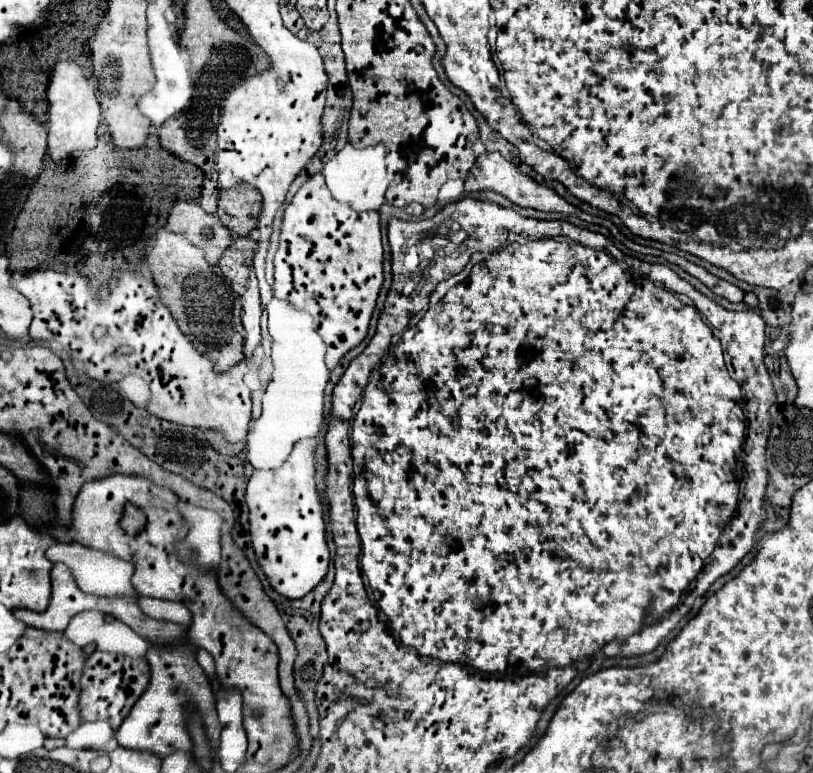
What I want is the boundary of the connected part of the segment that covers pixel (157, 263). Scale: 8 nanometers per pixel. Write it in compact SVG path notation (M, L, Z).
M160 229L152 249L148 251L148 267L160 291L162 303L170 309L182 333L192 339L198 353L214 361L216 371L228 371L244 359L242 351L242 305L232 283L224 279L218 267L210 267L204 253L196 249L184 235Z

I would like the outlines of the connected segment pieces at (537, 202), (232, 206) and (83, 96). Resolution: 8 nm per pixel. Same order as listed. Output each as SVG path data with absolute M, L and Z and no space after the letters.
M500 153L480 155L464 181L464 189L466 189L466 193L470 193L470 191L496 191L496 193L504 195L506 199L510 199L518 207L530 207L530 209L538 209L538 211L556 211L556 213L572 215L572 205L566 199L562 199L554 189L540 185L532 177L520 173L518 167L514 167L510 161L506 161Z
M238 183L228 191L220 191L218 219L232 231L234 237L248 237L256 229L262 213L260 191L252 185Z
M60 61L48 87L48 155L54 163L70 159L78 149L96 147L96 129L100 125L100 103L92 79L86 79L80 65Z

